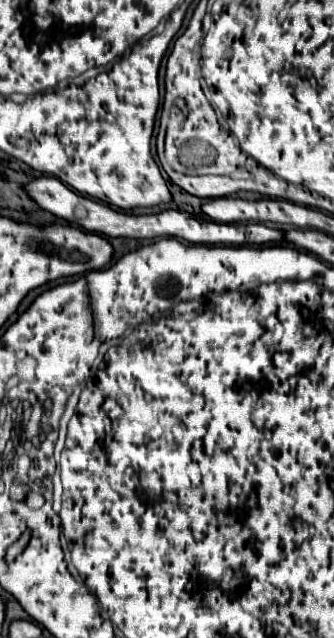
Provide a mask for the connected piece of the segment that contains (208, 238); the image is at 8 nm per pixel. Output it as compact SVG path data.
M39 177L23 185L27 195L45 211L53 213L59 219L75 223L83 227L87 233L97 233L105 237L127 237L127 239L153 239L153 237L179 237L193 245L265 245L265 243L281 243L283 231L265 227L263 223L215 223L205 217L193 217L185 211L167 209L157 215L129 215L121 211L113 211L111 207L91 201L67 185L63 185L57 177Z

